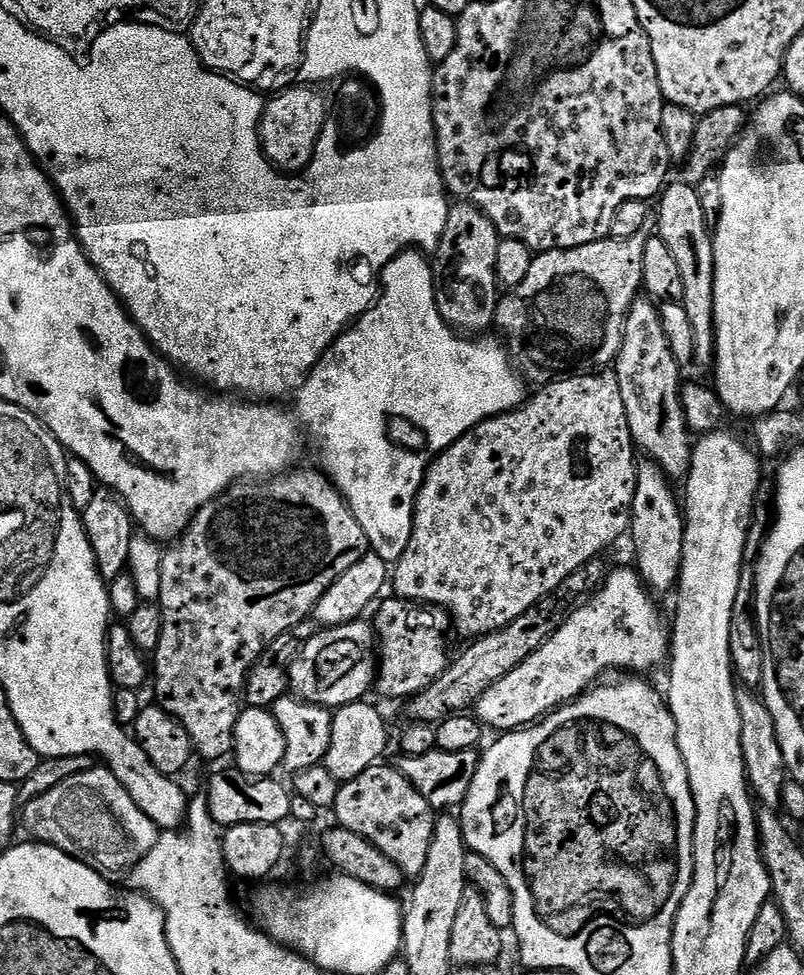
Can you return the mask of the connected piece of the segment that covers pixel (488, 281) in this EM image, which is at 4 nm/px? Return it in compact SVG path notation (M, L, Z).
M463 202L449 207L446 230L442 230L440 245L436 247L431 261L432 281L442 318L461 334L484 334L489 331L488 327L493 327L496 306L502 295L496 279L501 239L494 222L490 222L480 208Z

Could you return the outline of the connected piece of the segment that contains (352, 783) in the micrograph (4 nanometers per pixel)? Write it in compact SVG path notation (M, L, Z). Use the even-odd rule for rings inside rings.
M381 762L358 774L358 778L343 781L338 790L334 815L339 827L364 836L374 846L378 846L378 850L382 850L382 854L386 854L386 858L390 858L390 862L394 862L394 866L402 870L405 878L419 878L422 874L426 866L426 854L430 854L430 842L434 838L437 813L428 800L418 794L416 787L401 774L399 767L392 765L391 768L387 762Z

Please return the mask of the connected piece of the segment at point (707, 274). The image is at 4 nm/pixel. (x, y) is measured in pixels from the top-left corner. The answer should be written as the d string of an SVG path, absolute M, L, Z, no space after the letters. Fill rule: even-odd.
M683 182L677 184L669 183L661 191L658 197L660 209L655 209L654 224L657 224L658 234L662 242L666 242L666 247L670 249L670 254L678 261L678 271L682 274L682 301L687 316L690 318L692 329L694 329L694 354L695 363L708 364L713 363L716 354L716 323L714 322L714 246L712 245L714 236L710 231L710 226L706 222L706 214L702 214L702 202L698 202L698 194L695 187Z

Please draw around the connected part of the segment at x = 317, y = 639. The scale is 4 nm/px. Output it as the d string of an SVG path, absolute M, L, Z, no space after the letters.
M367 619L355 620L353 624L343 624L337 628L326 628L317 631L317 636L312 636L304 644L304 649L292 660L292 665L287 665L288 687L291 695L297 696L311 704L320 704L324 708L333 710L341 708L344 704L355 704L363 701L367 692L373 691L378 671L378 637L376 629Z

